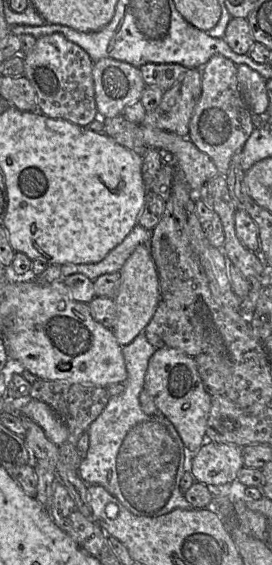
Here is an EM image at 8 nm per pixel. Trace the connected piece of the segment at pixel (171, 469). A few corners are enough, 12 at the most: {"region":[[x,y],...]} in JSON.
{"region":[[156,350],[122,352],[125,390],[87,429],[79,467],[130,512],[196,509],[180,489],[193,454],[141,409]]}

